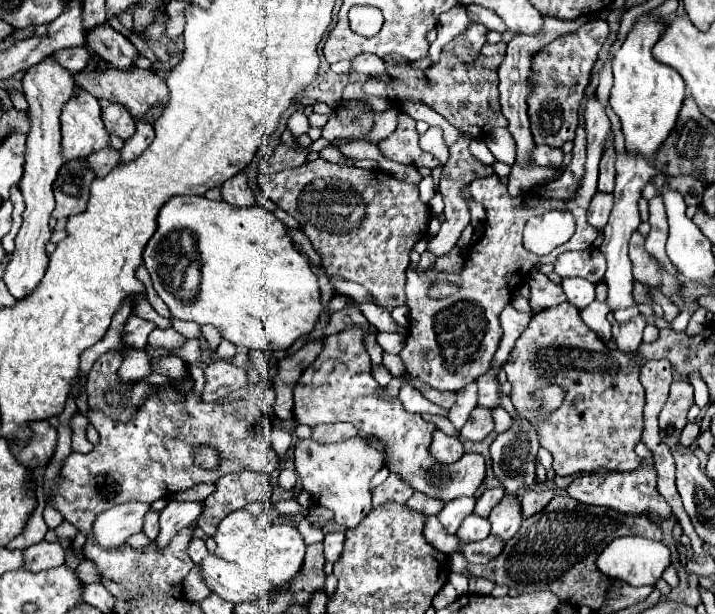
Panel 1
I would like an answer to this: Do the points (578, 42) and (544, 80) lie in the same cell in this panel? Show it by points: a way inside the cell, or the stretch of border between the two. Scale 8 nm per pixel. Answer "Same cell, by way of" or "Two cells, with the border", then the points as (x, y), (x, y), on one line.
Same cell, by way of (555, 58)

